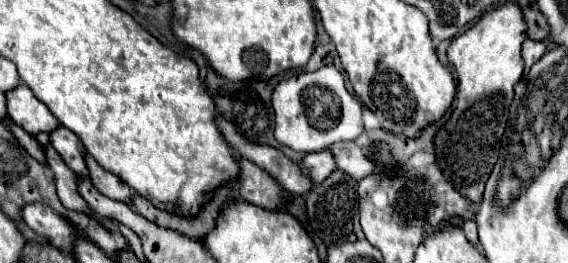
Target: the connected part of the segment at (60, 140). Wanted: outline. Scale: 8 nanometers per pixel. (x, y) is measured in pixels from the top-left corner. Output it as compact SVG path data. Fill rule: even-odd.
M58 127L56 131L50 133L50 141L54 145L54 149L62 155L62 159L68 163L68 167L76 173L76 175L86 175L88 177L88 171L86 171L86 161L84 161L84 155L86 155L86 149L82 147L80 139L68 131L66 127Z

